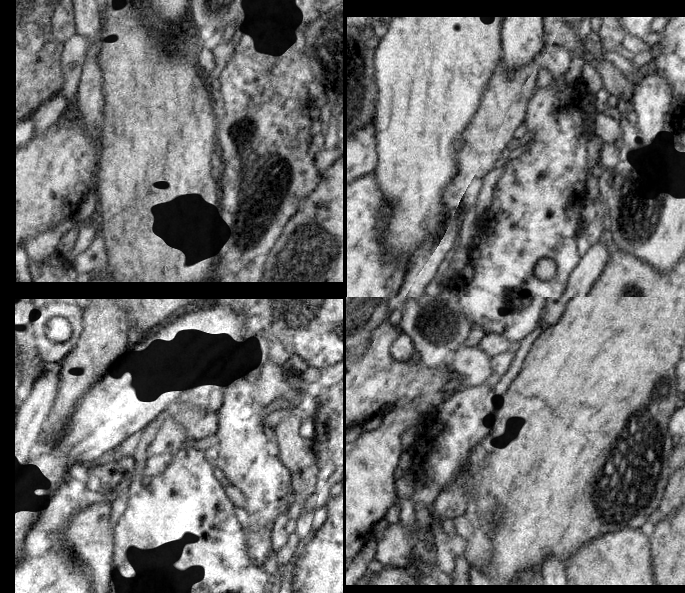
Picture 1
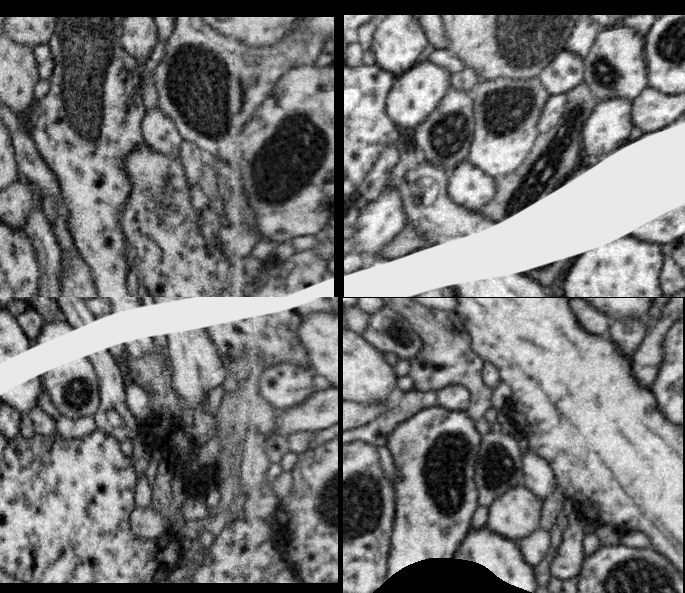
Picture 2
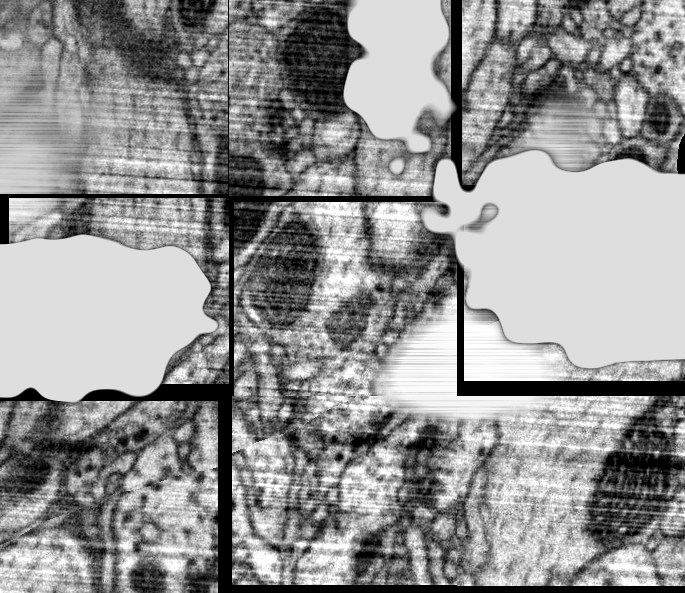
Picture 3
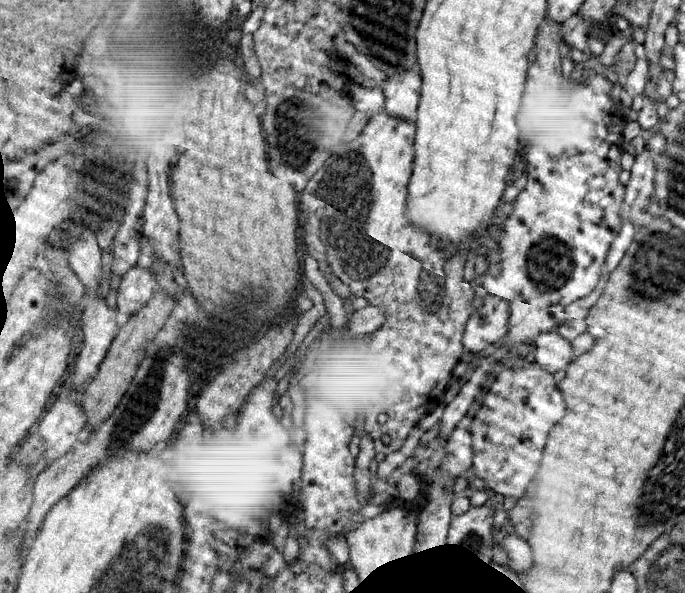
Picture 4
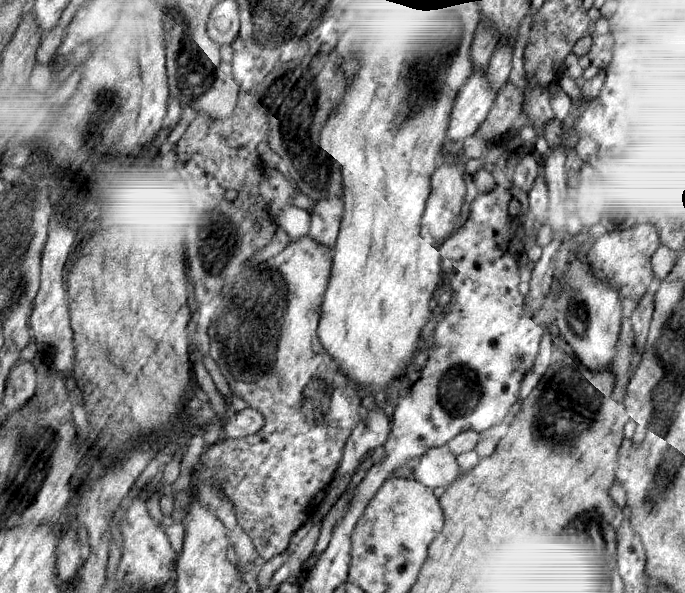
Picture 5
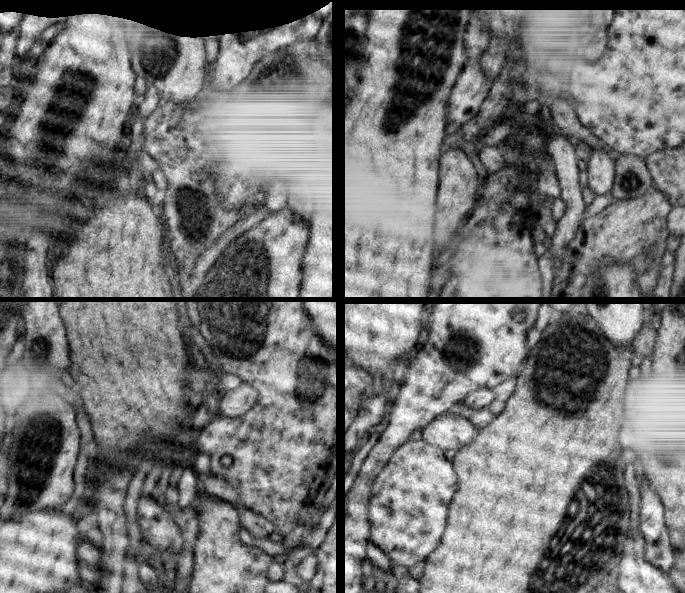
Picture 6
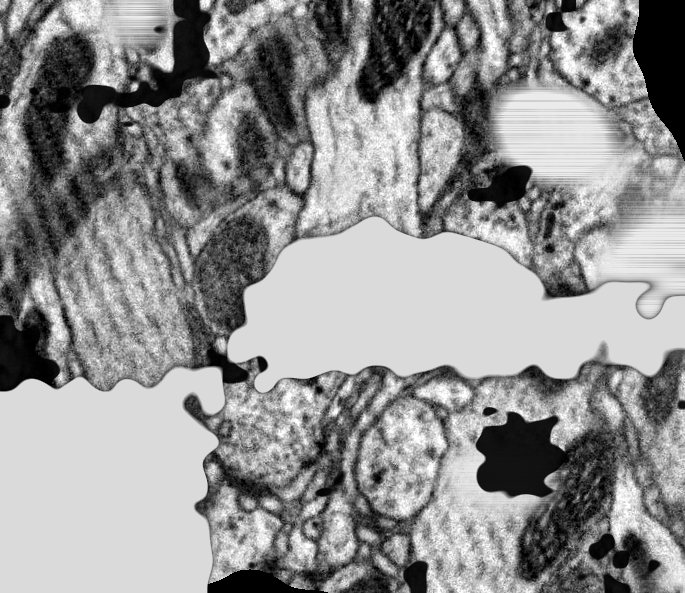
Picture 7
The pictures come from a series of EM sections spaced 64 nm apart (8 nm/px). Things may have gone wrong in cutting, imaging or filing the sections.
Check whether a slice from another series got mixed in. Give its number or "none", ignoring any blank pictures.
2

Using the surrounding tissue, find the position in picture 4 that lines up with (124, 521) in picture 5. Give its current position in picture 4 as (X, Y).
(245, 427)

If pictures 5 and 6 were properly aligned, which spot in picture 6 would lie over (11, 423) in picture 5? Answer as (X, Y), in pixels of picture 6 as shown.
(10, 420)

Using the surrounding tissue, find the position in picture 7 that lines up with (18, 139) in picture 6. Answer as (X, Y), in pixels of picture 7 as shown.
(13, 114)

